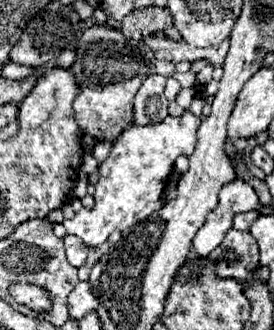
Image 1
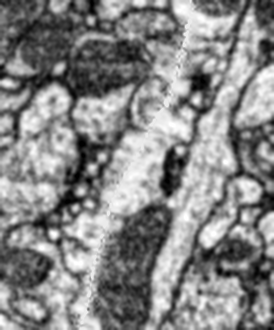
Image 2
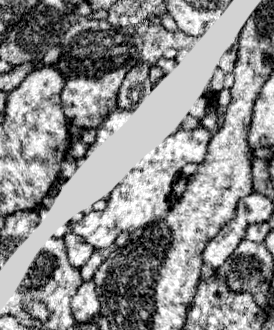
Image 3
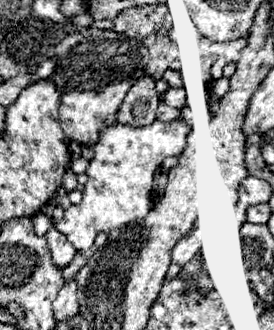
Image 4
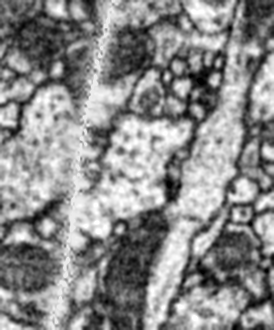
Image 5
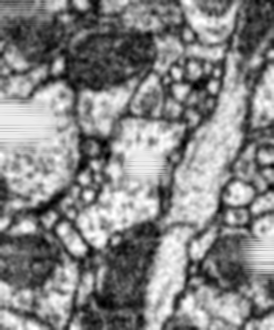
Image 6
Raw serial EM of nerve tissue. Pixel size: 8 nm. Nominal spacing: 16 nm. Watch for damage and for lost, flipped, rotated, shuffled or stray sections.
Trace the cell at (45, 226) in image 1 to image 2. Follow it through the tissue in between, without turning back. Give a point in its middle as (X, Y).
(28, 265)

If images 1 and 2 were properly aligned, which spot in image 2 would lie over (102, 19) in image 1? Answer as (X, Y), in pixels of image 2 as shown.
(94, 23)

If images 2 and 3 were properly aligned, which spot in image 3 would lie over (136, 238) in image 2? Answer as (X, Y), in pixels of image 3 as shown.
(138, 250)

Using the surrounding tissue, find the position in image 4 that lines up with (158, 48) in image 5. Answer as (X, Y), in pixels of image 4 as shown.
(152, 59)

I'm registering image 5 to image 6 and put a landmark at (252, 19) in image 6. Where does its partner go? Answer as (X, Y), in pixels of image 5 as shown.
(251, 7)

